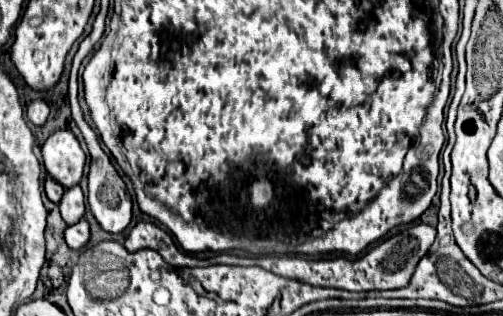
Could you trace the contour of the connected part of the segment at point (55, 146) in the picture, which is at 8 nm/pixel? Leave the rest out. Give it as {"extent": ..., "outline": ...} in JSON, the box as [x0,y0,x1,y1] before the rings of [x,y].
{"extent":[42,130,86,188],"outline":[[[56,130],[42,144],[42,158],[48,174],[64,188],[80,182],[86,154],[70,130]]]}

